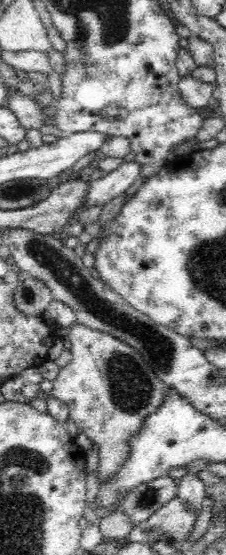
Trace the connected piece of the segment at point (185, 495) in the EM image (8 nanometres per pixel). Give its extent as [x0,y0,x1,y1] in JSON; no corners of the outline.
[177,460,209,516]

